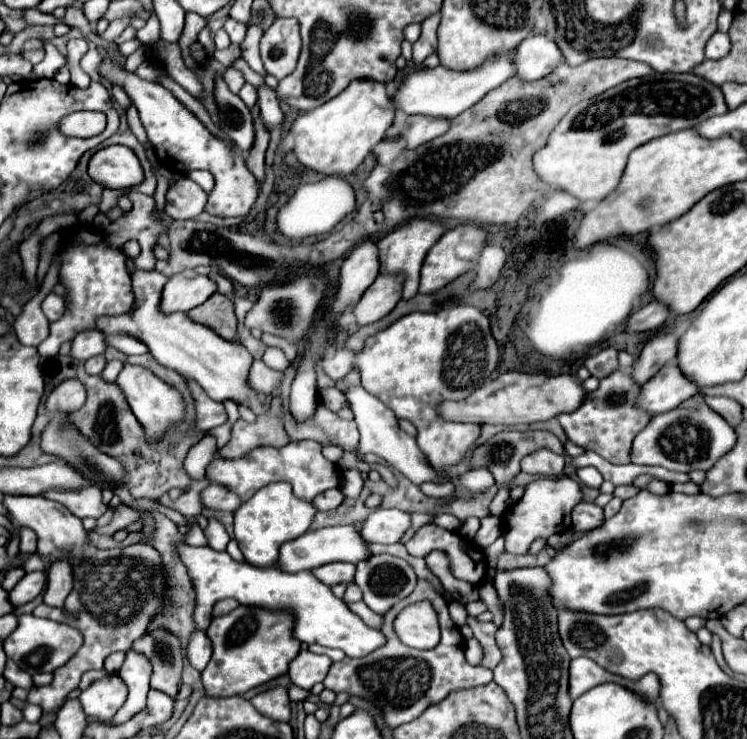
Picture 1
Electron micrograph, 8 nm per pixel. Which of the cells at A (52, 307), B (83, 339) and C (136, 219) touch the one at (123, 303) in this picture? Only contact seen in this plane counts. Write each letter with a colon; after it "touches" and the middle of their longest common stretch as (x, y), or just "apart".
A: touches (61, 316)
B: touches (82, 330)
C: touches (110, 245)

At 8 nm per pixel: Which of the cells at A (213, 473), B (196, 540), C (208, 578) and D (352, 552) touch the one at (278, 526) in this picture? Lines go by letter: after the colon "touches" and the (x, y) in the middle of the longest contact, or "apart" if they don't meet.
A: touches (279, 481)
B: apart
C: touches (257, 566)
D: touches (286, 541)

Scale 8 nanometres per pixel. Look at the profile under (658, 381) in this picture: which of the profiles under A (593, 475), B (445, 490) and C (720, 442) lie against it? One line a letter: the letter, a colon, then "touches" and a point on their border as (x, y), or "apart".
A: apart
B: apart
C: touches (664, 412)

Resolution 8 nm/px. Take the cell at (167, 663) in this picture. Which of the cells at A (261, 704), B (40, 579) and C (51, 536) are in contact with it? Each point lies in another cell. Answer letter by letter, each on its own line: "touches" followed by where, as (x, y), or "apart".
A: apart
B: apart
C: touches (140, 638)

